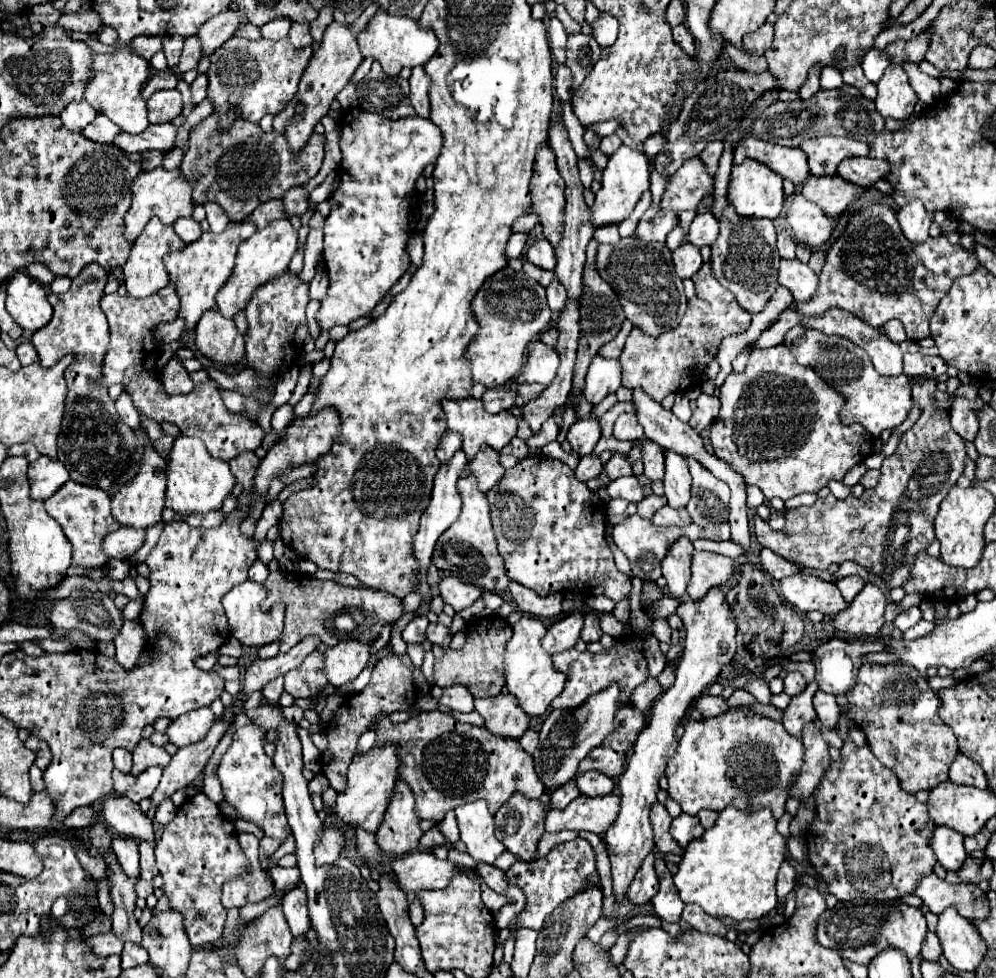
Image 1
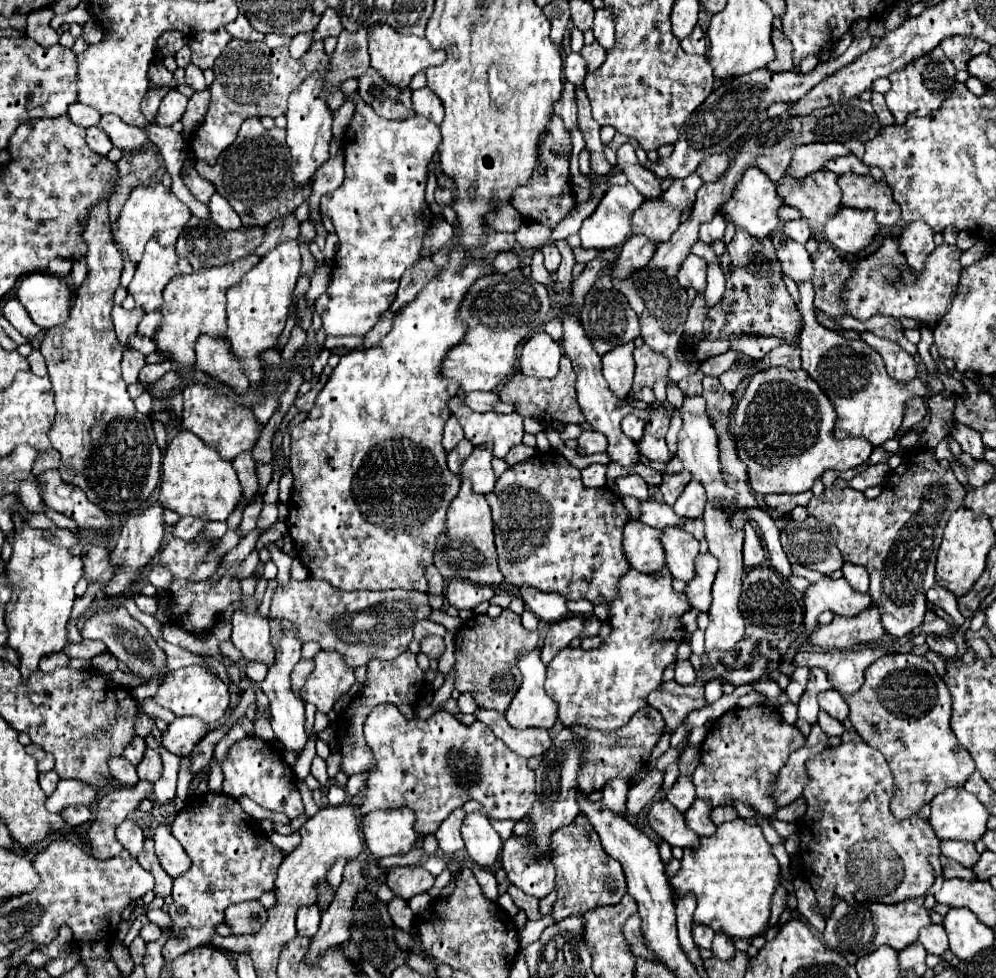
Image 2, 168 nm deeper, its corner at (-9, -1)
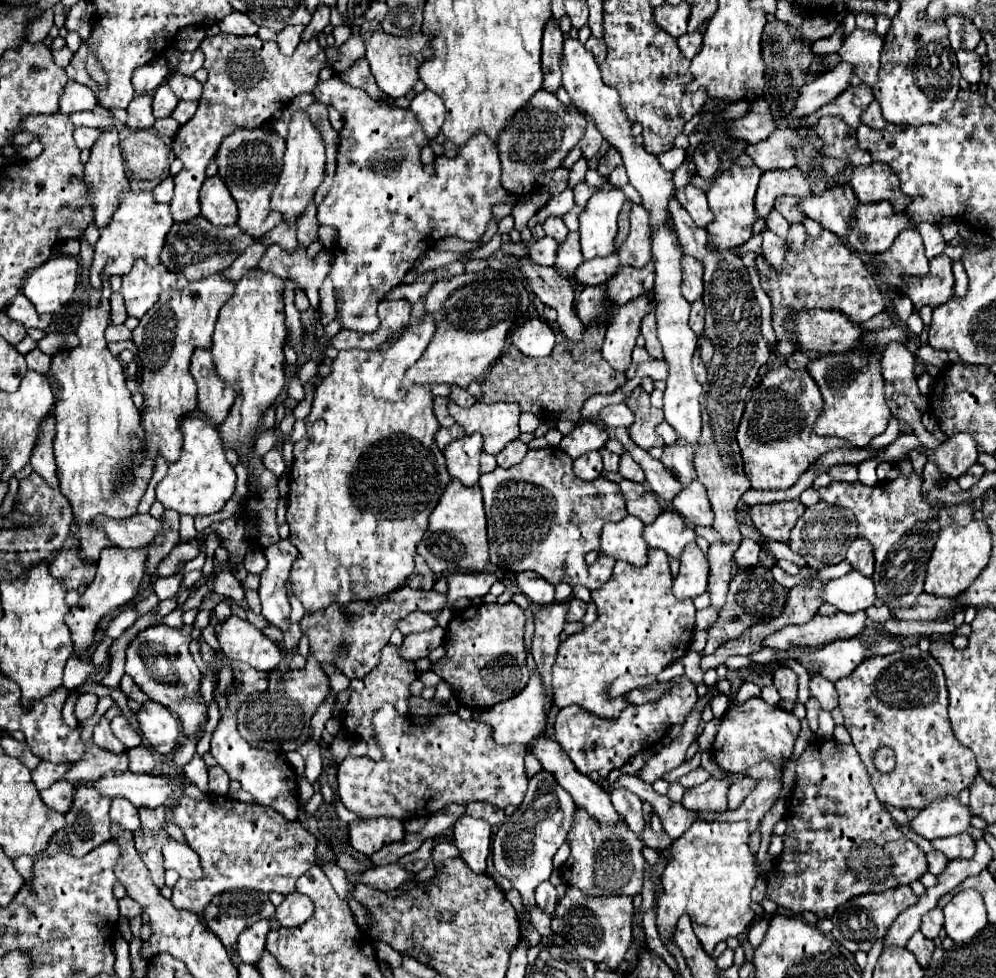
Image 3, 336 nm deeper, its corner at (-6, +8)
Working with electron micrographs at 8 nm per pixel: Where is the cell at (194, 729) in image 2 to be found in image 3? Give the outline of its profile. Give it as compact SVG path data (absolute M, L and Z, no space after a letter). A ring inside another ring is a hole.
M146 701L136 717L146 745L150 745L154 751L164 755L176 749L180 737L180 723L174 717L174 713L170 713L160 703Z

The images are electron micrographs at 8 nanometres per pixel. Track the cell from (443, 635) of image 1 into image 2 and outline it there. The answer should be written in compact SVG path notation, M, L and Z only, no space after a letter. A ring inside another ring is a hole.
M427 636L421 640L421 652L427 654L431 660L433 658L441 658L445 652L445 644L441 636Z

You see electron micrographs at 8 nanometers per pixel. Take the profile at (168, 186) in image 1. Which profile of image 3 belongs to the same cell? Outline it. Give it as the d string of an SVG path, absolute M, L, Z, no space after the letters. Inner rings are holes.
M134 191L124 193L110 223L104 229L100 229L100 239L94 245L90 285L94 289L100 289L104 279L110 279L112 275L126 275L138 257L144 259L150 267L154 267L160 257L160 247L164 247L164 235L170 231L172 223L174 221L170 217L170 205L154 203L150 191L138 195Z

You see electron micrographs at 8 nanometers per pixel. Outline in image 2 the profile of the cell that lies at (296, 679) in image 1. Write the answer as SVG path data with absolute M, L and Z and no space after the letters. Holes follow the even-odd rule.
M301 658L299 664L295 664L295 668L291 672L291 690L295 692L295 696L301 696L301 688L305 684L307 676L313 672L313 668L315 668L313 660L305 660L305 658Z

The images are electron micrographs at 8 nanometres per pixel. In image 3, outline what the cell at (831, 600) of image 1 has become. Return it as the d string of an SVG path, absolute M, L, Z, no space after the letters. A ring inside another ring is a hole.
M850 571L840 579L828 581L822 597L844 613L864 611L878 601L872 577L864 577L860 571Z

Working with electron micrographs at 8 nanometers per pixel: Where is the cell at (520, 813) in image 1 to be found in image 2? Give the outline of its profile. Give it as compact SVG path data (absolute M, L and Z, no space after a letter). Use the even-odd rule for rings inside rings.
M511 836L503 844L501 864L507 878L523 888L523 892L545 898L553 892L555 868L545 856L537 856L537 848L527 836Z

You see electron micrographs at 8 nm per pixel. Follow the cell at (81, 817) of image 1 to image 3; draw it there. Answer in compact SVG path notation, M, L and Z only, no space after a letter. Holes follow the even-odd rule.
M60 779L54 785L50 785L48 789L42 789L40 791L42 801L48 807L60 811L60 813L68 811L68 807L72 805L72 795L74 795L74 787L68 781L64 781L64 779Z

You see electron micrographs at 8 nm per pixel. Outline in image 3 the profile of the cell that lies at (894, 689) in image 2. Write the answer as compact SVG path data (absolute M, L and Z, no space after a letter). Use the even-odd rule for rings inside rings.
M912 645L892 655L866 659L852 675L836 681L836 691L846 719L844 727L882 803L898 809L922 809L940 797L958 797L962 789L972 785L978 775L976 757L952 733L944 673L930 653ZM882 745L892 747L896 753L896 767L888 775L878 773L872 763L874 751Z

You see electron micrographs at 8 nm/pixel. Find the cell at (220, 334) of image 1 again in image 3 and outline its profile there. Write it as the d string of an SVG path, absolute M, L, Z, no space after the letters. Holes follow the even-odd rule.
M206 349L194 351L192 363L190 363L190 375L196 379L198 385L198 409L214 421L214 425L220 425L232 403L234 393L232 387L228 387L214 371L212 367L212 355Z

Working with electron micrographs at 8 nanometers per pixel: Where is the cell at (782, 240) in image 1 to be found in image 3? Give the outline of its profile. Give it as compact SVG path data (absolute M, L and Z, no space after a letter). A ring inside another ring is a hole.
M784 195L784 197L776 199L774 207L776 207L778 213L782 213L788 219L788 223L802 223L806 215L796 207L798 201L800 201L800 197L788 197L788 195Z

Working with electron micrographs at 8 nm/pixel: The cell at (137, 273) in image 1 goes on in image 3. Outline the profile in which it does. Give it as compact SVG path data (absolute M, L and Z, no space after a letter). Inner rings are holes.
M138 259L128 275L122 277L122 297L126 303L126 311L130 317L140 319L154 303L160 299L162 291L168 289L184 289L188 281L184 275L172 275L164 271L164 267L148 267L142 259Z

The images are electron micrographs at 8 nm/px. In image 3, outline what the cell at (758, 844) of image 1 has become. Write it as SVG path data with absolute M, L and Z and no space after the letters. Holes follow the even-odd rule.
M696 821L682 837L672 841L672 845L664 851L666 867L660 877L660 893L656 899L656 927L660 933L662 943L674 941L674 929L680 919L680 915L690 915L692 929L702 943L704 951L710 955L716 943L726 941L728 937L738 937L744 933L752 919L754 911L750 909L750 891L756 883L756 857L748 849L748 823L722 823L722 821Z

